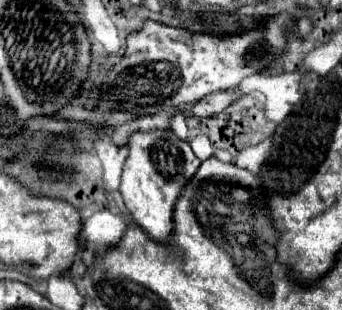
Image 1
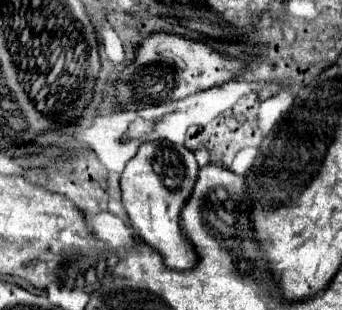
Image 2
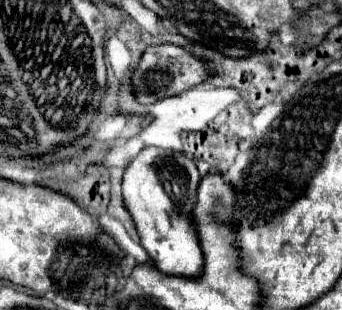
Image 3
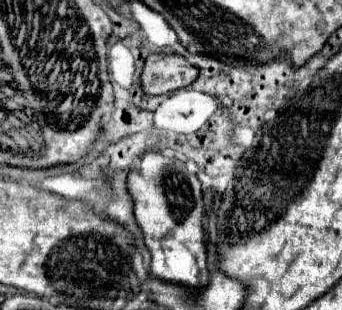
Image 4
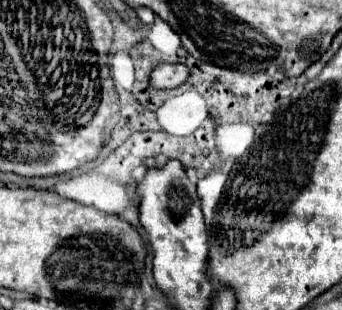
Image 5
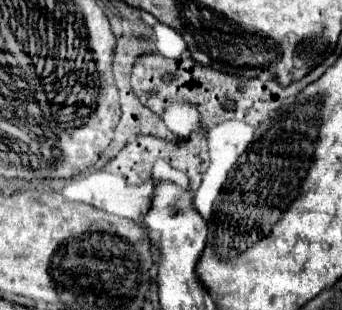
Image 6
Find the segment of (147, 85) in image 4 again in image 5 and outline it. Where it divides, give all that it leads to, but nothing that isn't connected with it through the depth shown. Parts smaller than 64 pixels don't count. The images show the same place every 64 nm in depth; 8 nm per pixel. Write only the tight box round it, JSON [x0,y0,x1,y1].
[152,64,188,88]

